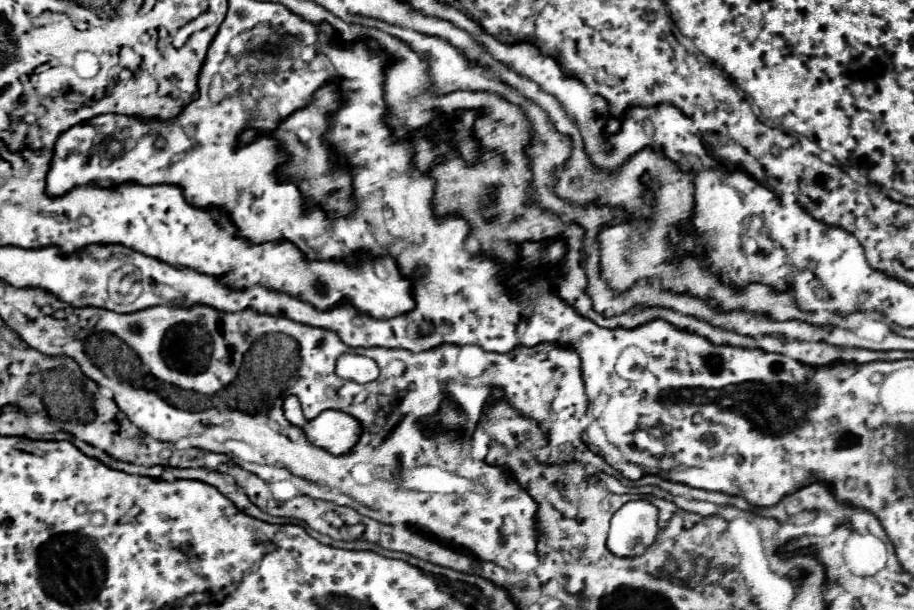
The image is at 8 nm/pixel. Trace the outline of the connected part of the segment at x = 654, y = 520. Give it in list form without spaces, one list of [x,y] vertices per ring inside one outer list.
[[[647,501],[625,503],[611,519],[607,549],[619,557],[643,555],[659,533],[659,511]]]

